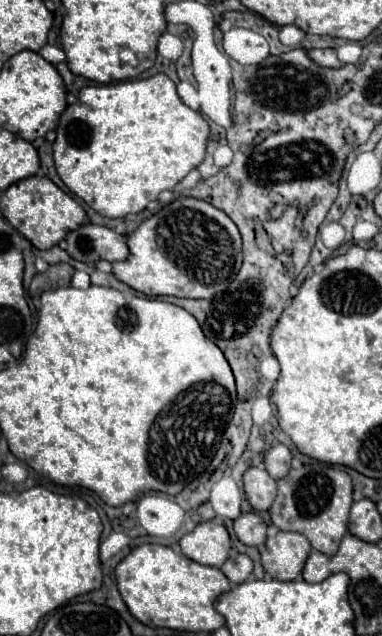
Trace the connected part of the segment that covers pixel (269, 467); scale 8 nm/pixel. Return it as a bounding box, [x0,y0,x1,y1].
[264,444,292,480]

